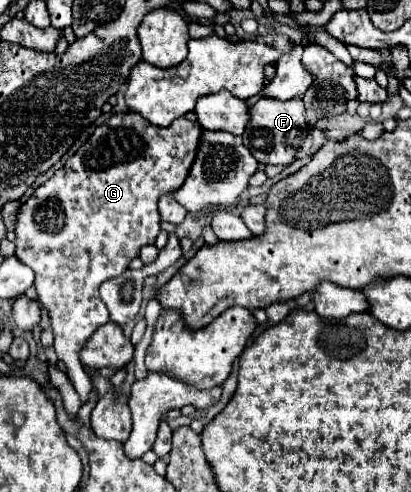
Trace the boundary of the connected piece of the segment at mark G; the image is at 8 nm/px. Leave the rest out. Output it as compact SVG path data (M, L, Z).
M132 111L116 113L104 125L96 127L94 135L64 163L62 169L58 169L44 185L40 185L26 203L22 203L16 215L16 257L36 273L34 287L38 291L38 303L42 303L48 311L52 331L56 335L54 351L68 367L68 377L82 403L88 403L92 383L80 365L78 351L100 325L110 321L108 309L100 301L98 287L102 281L118 277L122 271L126 271L130 261L140 255L140 249L156 241L160 233L160 213L156 207L158 197L184 185L194 163L200 131L200 123L188 121L186 117L172 121L168 127L158 127Z

